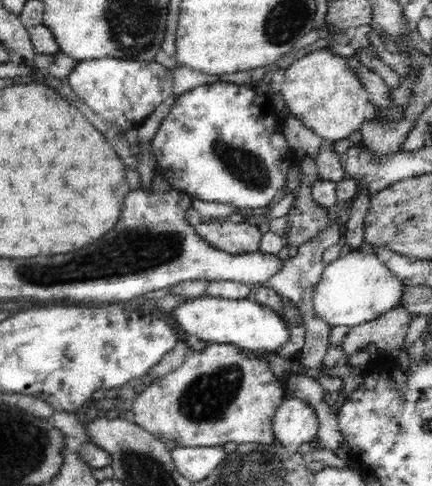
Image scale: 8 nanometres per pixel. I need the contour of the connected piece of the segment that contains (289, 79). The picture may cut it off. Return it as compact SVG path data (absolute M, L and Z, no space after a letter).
M329 49L313 50L285 70L283 83L277 88L283 94L286 106L308 129L317 133L323 143L330 145L347 139L362 127L366 121L369 92L352 71L347 58L335 55Z

